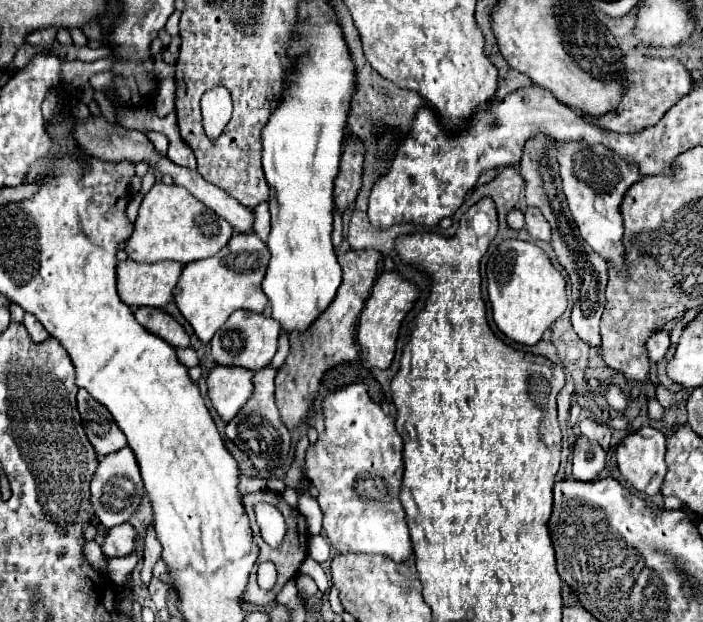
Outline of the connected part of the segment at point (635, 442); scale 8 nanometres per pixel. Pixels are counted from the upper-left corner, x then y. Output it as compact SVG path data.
M642 427L638 433L628 435L616 451L616 463L618 469L622 473L622 477L644 497L654 497L660 493L660 487L664 483L664 475L666 475L666 443L664 443L664 435L654 429L654 427Z

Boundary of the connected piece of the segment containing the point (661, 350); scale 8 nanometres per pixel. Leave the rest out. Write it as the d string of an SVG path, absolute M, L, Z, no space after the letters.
M658 331L658 333L654 333L654 337L650 337L648 353L650 353L652 361L662 361L666 357L668 349L670 349L670 337L664 331Z

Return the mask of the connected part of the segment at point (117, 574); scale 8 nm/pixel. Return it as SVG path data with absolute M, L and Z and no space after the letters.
M130 553L126 557L104 557L104 561L108 563L110 579L114 583L124 583L138 563L138 553Z

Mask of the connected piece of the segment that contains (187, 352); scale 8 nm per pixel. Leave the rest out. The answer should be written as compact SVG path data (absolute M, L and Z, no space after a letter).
M184 347L184 349L176 349L180 363L184 363L186 367L194 367L198 365L198 353L192 347Z

